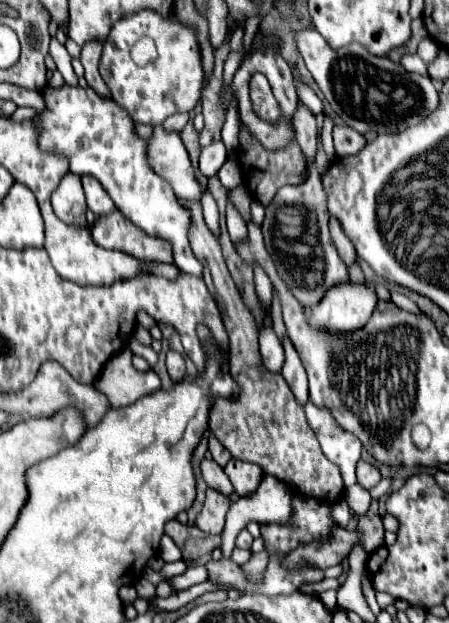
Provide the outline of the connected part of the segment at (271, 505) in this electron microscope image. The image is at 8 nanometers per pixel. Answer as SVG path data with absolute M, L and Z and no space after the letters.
M265 476L253 498L239 498L231 504L223 528L221 558L229 558L235 548L235 536L249 522L285 522L291 518L291 490L281 480Z

